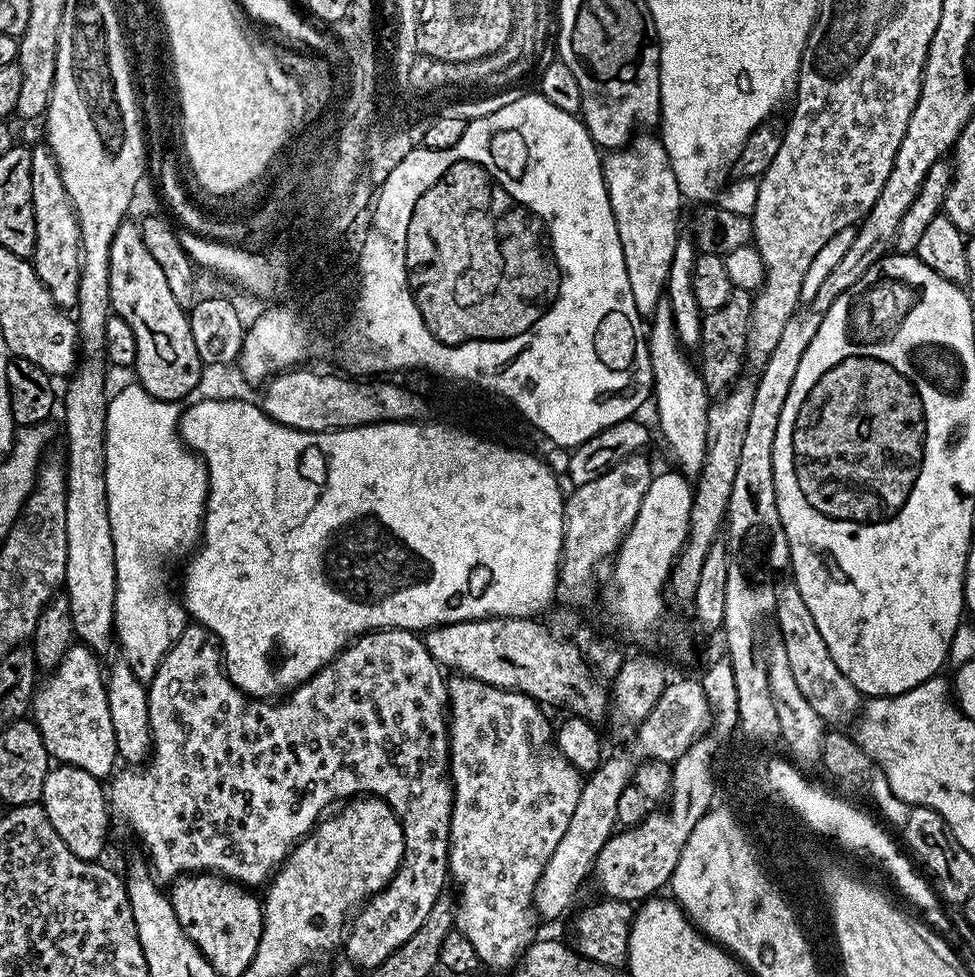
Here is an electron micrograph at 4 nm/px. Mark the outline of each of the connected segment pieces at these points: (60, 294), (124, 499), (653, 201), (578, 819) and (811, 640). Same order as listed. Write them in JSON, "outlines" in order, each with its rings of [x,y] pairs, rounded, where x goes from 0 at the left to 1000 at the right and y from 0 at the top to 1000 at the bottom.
{"outlines":[[[[48,150],[33,151],[33,210],[37,228],[37,251],[32,260],[33,274],[39,280],[43,293],[51,297],[51,305],[59,314],[67,317],[77,316],[80,309],[80,289],[82,288],[82,229],[78,226],[78,217],[70,205],[64,190],[62,172]]],[[[134,391],[125,396],[120,402],[112,406],[109,426],[109,508],[110,525],[113,526],[114,550],[117,551],[117,569],[119,585],[119,642],[118,650],[121,652],[121,663],[125,666],[125,675],[131,679],[133,686],[137,686],[137,694],[146,697],[154,697],[158,690],[162,690],[162,682],[166,673],[178,661],[184,651],[189,650],[189,644],[195,638],[195,632],[186,615],[168,607],[166,590],[164,588],[168,579],[170,567],[187,567],[202,560],[207,549],[208,529],[212,519],[213,508],[213,481],[209,474],[187,450],[184,449],[184,432],[186,417],[175,409],[164,409],[158,407],[142,391]]],[[[653,137],[638,151],[625,155],[617,164],[619,185],[626,203],[626,215],[630,215],[630,227],[634,231],[634,244],[638,248],[638,260],[642,268],[642,285],[646,285],[646,297],[650,297],[650,309],[657,324],[668,324],[673,312],[678,310],[679,300],[685,289],[685,274],[691,264],[692,250],[697,229],[697,191],[691,182],[691,174],[685,165],[680,143],[669,137]]],[[[632,774],[616,779],[610,790],[606,791],[594,814],[593,824],[589,829],[581,853],[570,867],[561,875],[560,889],[557,890],[547,921],[551,937],[558,943],[574,939],[586,925],[595,905],[606,894],[612,874],[622,864],[634,843],[635,814],[644,807],[651,795],[652,782],[642,774]]],[[[811,592],[796,598],[795,635],[796,643],[800,646],[797,647],[798,653],[806,661],[810,686],[827,719],[831,719],[831,724],[850,742],[862,743],[865,737],[873,738],[884,724],[884,710],[874,701],[872,694],[868,694],[868,690],[855,682],[855,673],[851,673],[851,665],[847,665],[847,657],[843,657],[843,648],[839,646],[839,640],[835,638],[816,595]]]]}

